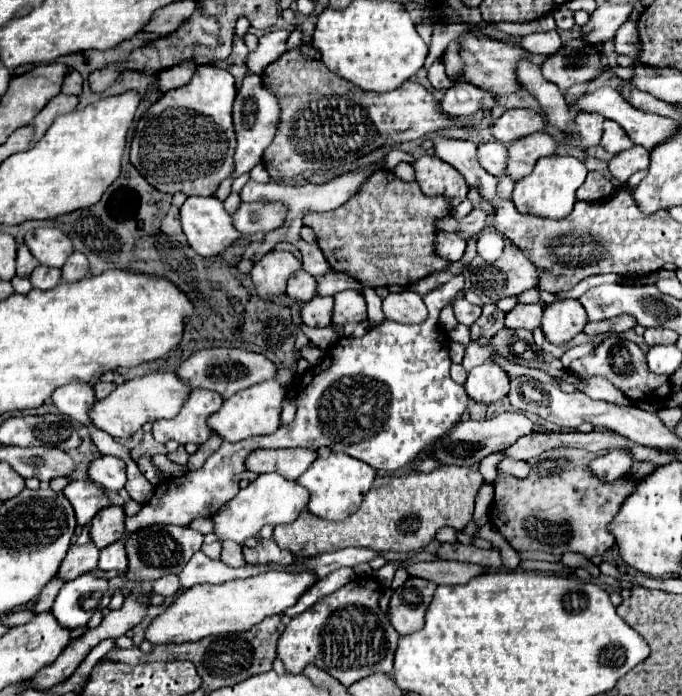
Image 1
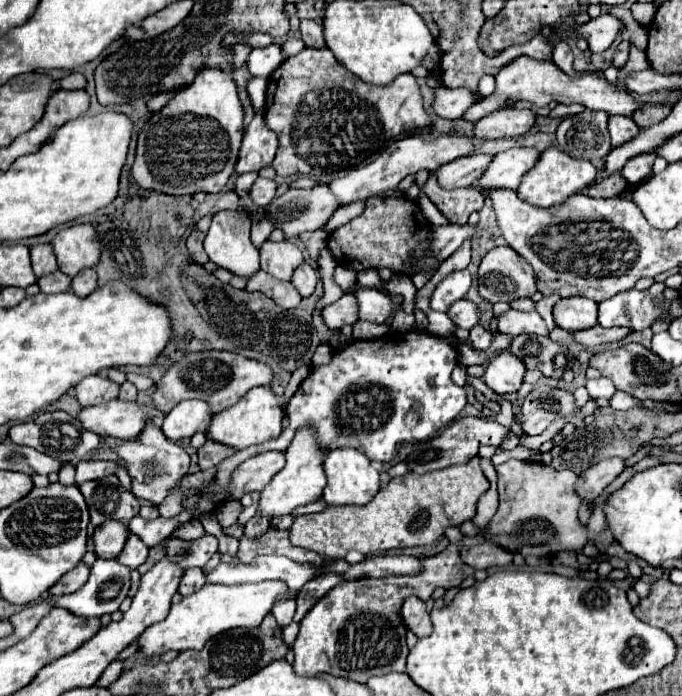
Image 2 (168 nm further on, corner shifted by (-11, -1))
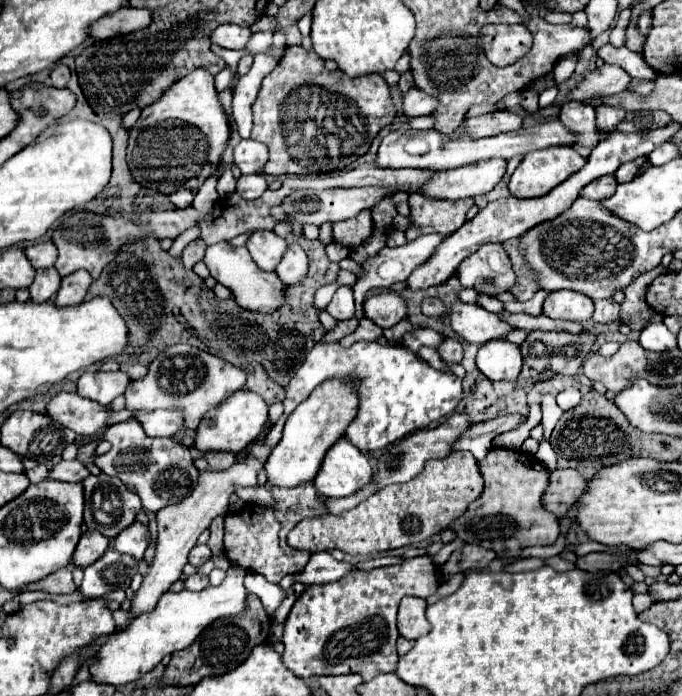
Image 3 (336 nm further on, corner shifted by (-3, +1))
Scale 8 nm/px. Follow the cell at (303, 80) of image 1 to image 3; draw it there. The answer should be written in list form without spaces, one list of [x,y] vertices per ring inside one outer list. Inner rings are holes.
[[[287,47],[279,65],[263,79],[259,95],[253,105],[253,133],[251,139],[261,141],[269,147],[269,161],[265,165],[267,175],[287,175],[287,173],[323,173],[337,171],[349,167],[357,157],[365,155],[375,135],[393,121],[395,109],[389,95],[389,85],[381,75],[363,75],[363,77],[347,77],[341,69],[327,71],[323,67],[323,59],[319,59],[313,51],[305,51],[303,47]]]

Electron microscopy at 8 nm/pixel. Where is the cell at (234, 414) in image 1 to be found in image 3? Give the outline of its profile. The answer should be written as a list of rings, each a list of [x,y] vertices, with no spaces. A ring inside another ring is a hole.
[[[241,389],[235,395],[231,395],[229,399],[225,399],[221,405],[217,405],[215,409],[207,411],[205,417],[201,419],[199,427],[197,427],[197,435],[195,435],[195,447],[201,453],[209,453],[209,451],[231,451],[231,453],[241,453],[245,451],[265,429],[267,423],[267,403],[263,401],[261,395],[249,391],[249,389]]]

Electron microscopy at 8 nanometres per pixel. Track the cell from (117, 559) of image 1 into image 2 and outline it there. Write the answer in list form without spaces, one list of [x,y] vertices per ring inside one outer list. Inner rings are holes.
[[[131,535],[131,537],[127,539],[123,551],[119,553],[117,561],[123,563],[123,565],[127,565],[127,567],[131,567],[131,569],[137,569],[139,565],[145,563],[145,559],[147,559],[147,551],[149,551],[147,545],[145,545],[139,537]]]

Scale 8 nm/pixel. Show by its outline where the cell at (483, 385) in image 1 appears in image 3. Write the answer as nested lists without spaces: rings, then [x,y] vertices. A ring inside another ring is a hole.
[[[495,339],[481,345],[477,353],[477,369],[491,381],[517,381],[523,365],[519,345]]]

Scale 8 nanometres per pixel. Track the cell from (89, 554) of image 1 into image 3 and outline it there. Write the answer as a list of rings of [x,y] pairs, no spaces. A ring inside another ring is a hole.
[[[67,567],[51,573],[49,577],[35,581],[25,587],[27,591],[43,591],[43,593],[73,593],[77,587],[73,583],[73,575]]]

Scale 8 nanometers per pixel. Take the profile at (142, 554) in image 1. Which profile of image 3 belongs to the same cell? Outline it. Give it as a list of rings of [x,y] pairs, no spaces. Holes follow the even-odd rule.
[[[195,545],[193,549],[191,549],[191,555],[189,555],[189,563],[193,565],[193,567],[201,567],[205,561],[209,561],[211,559],[211,551],[209,551],[209,547],[207,545]]]

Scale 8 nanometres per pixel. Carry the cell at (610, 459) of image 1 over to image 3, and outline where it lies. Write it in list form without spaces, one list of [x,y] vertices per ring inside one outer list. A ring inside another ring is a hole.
[[[555,469],[549,473],[549,485],[543,493],[543,507],[549,513],[555,513],[555,517],[563,517],[585,489],[587,479],[583,479],[575,469]]]

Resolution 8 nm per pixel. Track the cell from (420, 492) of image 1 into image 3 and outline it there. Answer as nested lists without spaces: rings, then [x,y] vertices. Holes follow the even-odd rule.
[[[453,451],[447,459],[427,461],[423,473],[405,485],[387,485],[373,493],[369,499],[341,515],[319,515],[299,521],[287,543],[295,549],[317,553],[329,549],[341,549],[351,555],[381,553],[387,549],[399,549],[405,545],[421,543],[447,529],[467,505],[475,501],[483,491],[483,477],[477,469],[477,461],[469,451]]]

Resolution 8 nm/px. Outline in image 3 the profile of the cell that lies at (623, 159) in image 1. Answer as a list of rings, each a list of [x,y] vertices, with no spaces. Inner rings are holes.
[[[639,157],[639,159],[633,159],[631,163],[621,165],[621,167],[615,171],[617,181],[619,181],[619,183],[627,183],[627,181],[631,181],[631,179],[639,173],[639,169],[643,167],[643,163],[645,163],[645,161],[647,161],[647,157]]]

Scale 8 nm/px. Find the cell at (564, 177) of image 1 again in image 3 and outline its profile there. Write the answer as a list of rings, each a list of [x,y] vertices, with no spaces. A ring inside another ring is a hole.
[[[547,147],[527,153],[509,177],[509,191],[519,199],[543,197],[585,165],[573,147]]]

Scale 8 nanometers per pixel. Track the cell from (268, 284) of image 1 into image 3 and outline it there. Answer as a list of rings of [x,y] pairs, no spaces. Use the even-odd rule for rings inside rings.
[[[253,231],[249,235],[245,247],[249,249],[253,261],[261,269],[273,271],[281,259],[281,255],[287,249],[287,241],[281,239],[279,235],[275,235],[273,231]]]

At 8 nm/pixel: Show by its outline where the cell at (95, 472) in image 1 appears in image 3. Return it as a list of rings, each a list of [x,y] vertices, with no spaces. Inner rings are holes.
[[[73,459],[73,461],[59,461],[49,471],[49,479],[65,481],[65,483],[73,483],[73,481],[79,483],[79,481],[83,481],[87,477],[89,477],[87,467],[81,461],[77,461],[77,459]]]

